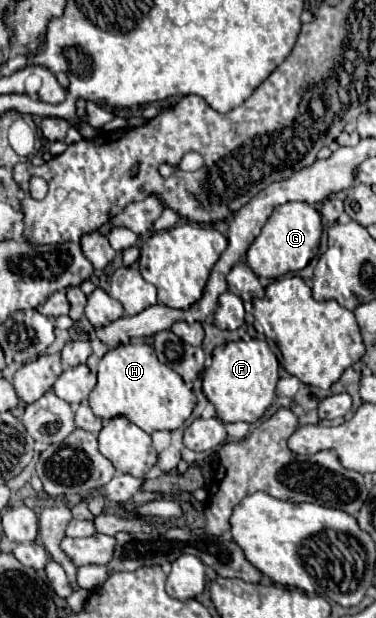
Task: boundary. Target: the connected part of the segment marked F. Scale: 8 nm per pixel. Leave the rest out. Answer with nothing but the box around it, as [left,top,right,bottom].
[202,338,279,423]

